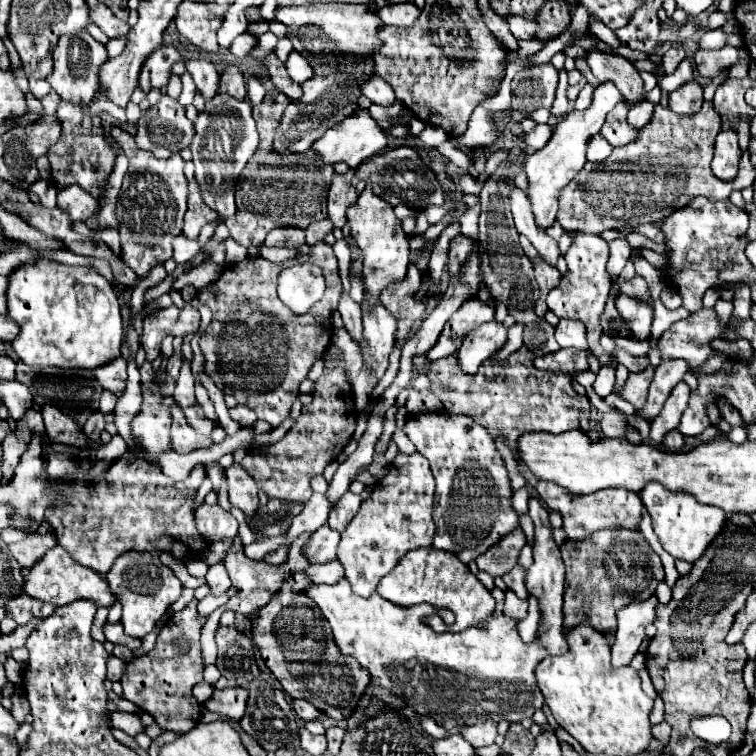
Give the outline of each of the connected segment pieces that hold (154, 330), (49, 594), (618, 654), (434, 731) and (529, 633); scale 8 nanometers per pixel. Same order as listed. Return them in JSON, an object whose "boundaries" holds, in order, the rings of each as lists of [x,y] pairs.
{"boundaries":[[[[184,304],[184,308],[170,306],[148,314],[142,330],[142,348],[146,350],[146,358],[158,358],[164,336],[184,336],[186,332],[198,330],[198,326],[200,314],[192,304]]],[[[54,546],[52,550],[48,550],[44,554],[42,562],[38,562],[38,566],[28,570],[28,574],[24,576],[24,592],[30,594],[32,598],[50,602],[54,606],[64,606],[78,598],[90,598],[98,606],[110,606],[116,600],[108,588],[106,578],[102,578],[98,572],[74,562],[74,558],[70,558],[70,554],[66,554],[66,550],[62,550],[60,546]]],[[[650,596],[642,602],[630,602],[618,610],[618,630],[616,642],[612,644],[612,666],[626,666],[638,652],[642,640],[646,638],[646,626],[656,620],[658,598]]],[[[420,714],[416,715],[417,718],[420,720],[420,723],[422,724],[423,730],[430,734],[432,737],[440,739],[444,738],[448,733],[448,731],[439,726],[434,719],[426,716],[420,716]]],[[[530,596],[530,598],[528,598],[528,602],[530,602],[528,616],[526,616],[522,622],[518,622],[518,632],[520,632],[520,638],[522,638],[522,642],[526,642],[526,644],[534,642],[536,632],[538,632],[538,622],[540,622],[538,600],[536,600],[534,596]]]]}

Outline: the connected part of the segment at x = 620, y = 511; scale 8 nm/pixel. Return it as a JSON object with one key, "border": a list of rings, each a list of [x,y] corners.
{"border":[[[518,466],[518,470],[524,474],[524,478],[530,482],[530,486],[538,492],[538,496],[544,500],[544,504],[552,510],[562,512],[564,516],[564,530],[568,534],[568,538],[572,536],[574,540],[582,540],[586,536],[590,536],[594,530],[606,530],[606,528],[628,528],[628,530],[638,530],[640,526],[640,518],[642,518],[642,502],[640,496],[630,492],[630,490],[622,490],[622,488],[608,488],[602,492],[594,492],[590,496],[582,496],[582,494],[570,494],[568,490],[562,490],[562,486],[534,478],[534,474],[530,474],[530,470],[526,470],[526,466]]]}

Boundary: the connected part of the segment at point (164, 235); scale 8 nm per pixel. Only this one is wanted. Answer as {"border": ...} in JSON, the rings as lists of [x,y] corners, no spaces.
{"border":[[[114,126],[112,136],[124,146],[130,160],[128,174],[118,194],[116,216],[120,220],[120,246],[122,260],[138,274],[146,276],[148,270],[156,264],[162,264],[172,256],[172,238],[182,228],[182,218],[186,212],[186,194],[188,182],[184,176],[184,160],[180,154],[170,158],[156,158],[148,150],[136,148],[136,140],[124,128]]]}

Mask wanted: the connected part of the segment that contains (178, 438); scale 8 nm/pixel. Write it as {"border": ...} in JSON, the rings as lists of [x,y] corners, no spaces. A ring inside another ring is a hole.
{"border":[[[172,406],[172,450],[180,454],[188,454],[196,448],[208,448],[212,440],[208,436],[200,436],[186,424],[186,418],[178,406]]]}

